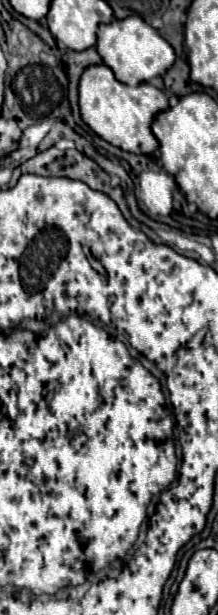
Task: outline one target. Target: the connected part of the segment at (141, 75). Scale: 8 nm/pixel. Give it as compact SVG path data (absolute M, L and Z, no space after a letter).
M128 16L124 20L112 20L110 24L102 24L98 30L96 50L102 62L114 72L114 76L128 86L138 86L156 76L164 76L166 70L172 68L176 58L172 46L140 16Z

